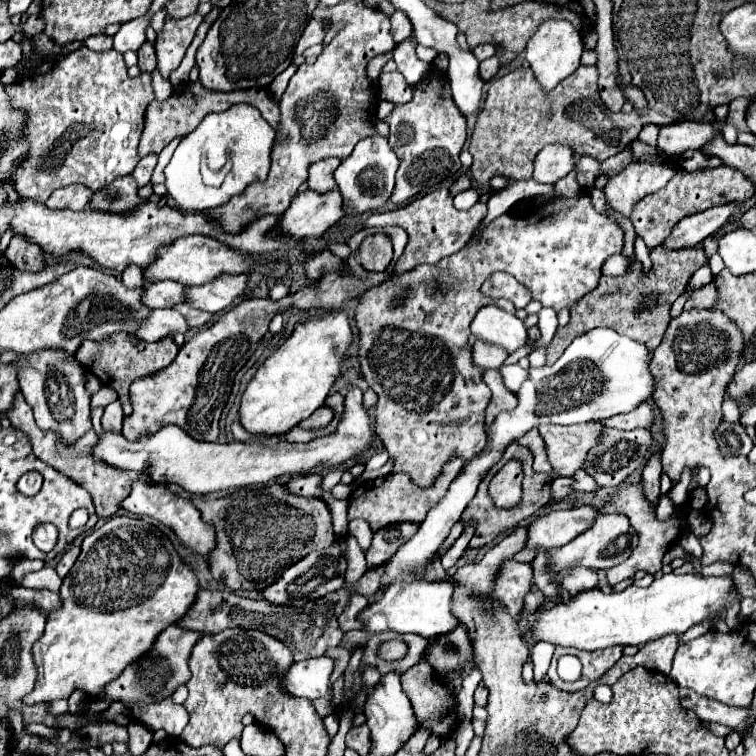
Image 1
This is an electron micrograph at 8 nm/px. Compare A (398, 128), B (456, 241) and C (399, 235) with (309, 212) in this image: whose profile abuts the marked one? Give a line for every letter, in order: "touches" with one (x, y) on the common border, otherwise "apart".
A: apart
B: touches (330, 228)
C: apart

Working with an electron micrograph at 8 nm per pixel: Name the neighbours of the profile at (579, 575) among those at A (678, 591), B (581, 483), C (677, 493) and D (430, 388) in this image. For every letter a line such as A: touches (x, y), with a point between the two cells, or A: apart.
A: touches (584, 590)
B: apart
C: apart
D: apart

